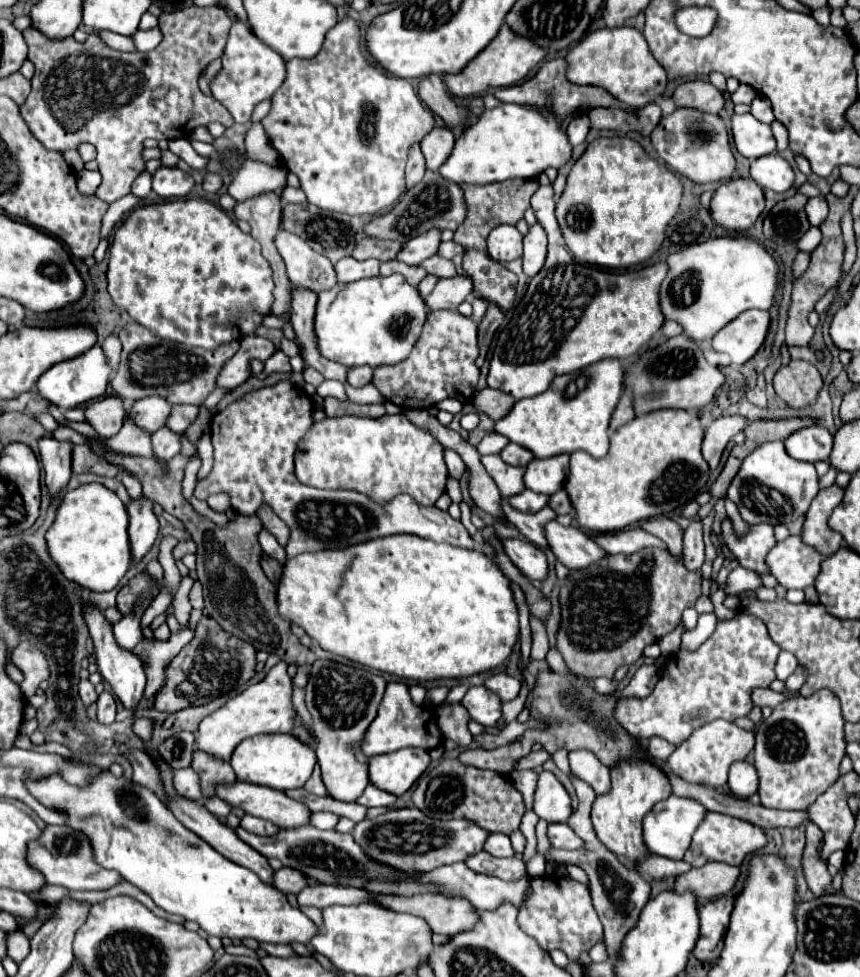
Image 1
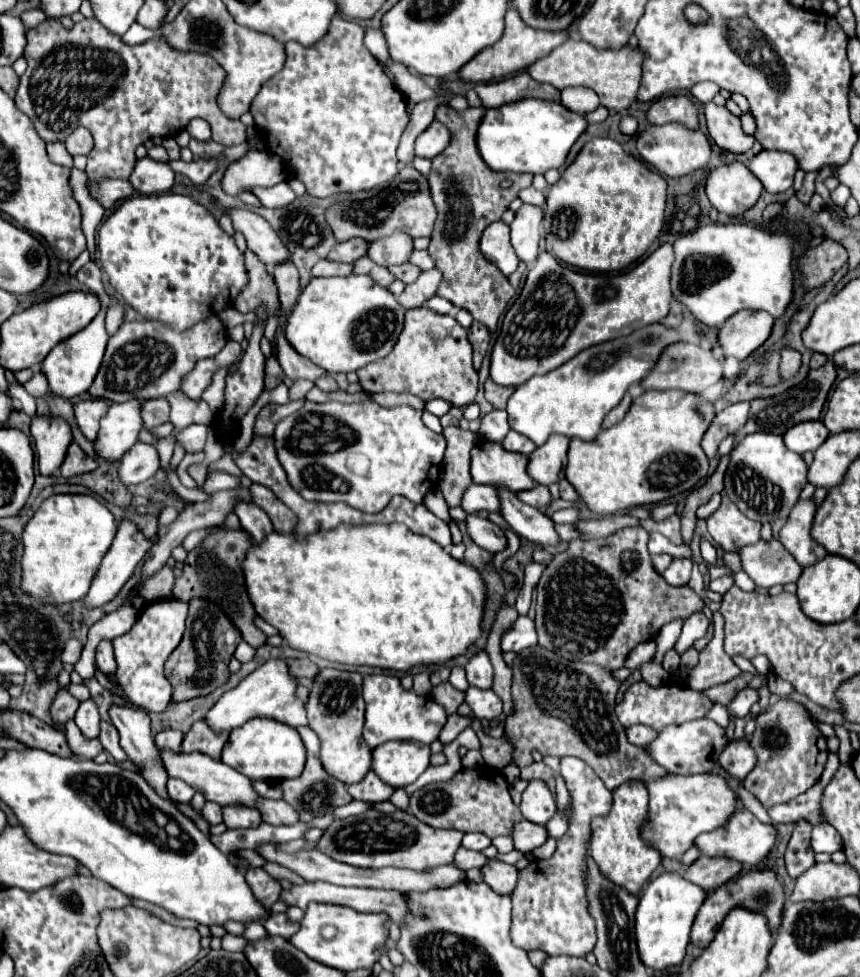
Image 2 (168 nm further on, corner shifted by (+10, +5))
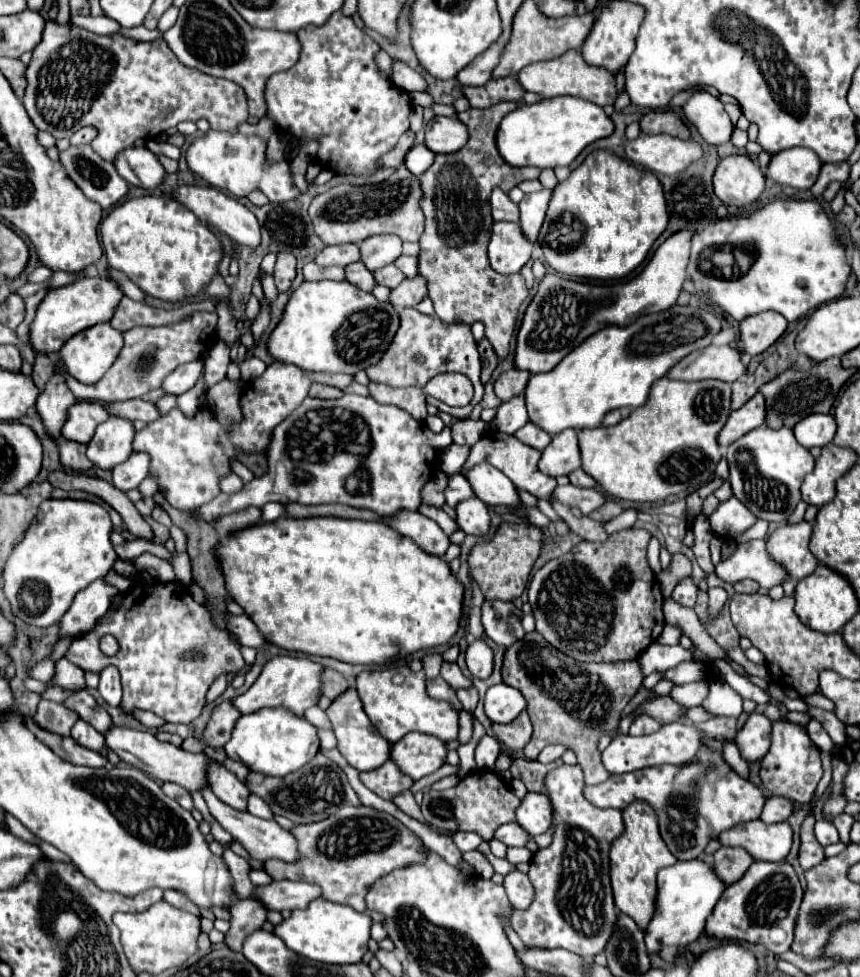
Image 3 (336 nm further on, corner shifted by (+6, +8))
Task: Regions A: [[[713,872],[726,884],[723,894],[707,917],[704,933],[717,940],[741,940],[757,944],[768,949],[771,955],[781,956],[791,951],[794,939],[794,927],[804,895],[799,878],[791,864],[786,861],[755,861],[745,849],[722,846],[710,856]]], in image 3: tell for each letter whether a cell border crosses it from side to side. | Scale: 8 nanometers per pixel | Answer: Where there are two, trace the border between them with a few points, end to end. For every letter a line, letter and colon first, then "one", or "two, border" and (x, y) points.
A: two, border (756, 861), (736, 881), (726, 885)

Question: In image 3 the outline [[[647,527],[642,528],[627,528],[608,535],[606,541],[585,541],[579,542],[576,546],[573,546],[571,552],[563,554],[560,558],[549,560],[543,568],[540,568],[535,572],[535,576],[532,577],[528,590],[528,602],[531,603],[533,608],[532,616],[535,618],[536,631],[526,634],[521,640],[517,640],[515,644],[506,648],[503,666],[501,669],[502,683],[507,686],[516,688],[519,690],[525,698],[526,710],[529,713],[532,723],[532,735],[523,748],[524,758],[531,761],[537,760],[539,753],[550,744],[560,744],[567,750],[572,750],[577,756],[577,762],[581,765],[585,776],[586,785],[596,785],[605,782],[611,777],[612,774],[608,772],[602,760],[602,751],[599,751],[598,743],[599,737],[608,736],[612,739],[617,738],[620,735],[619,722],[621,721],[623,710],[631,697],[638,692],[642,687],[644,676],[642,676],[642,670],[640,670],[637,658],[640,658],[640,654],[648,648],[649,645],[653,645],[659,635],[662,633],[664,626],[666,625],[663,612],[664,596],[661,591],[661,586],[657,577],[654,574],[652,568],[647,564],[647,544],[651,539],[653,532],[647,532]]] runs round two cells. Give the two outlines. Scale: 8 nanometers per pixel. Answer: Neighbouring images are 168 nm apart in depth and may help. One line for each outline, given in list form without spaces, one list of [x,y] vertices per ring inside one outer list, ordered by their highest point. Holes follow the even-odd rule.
[[[647,527],[642,528],[627,528],[608,535],[606,541],[585,541],[579,542],[576,546],[573,546],[571,552],[563,554],[560,558],[549,560],[543,568],[540,568],[535,572],[535,576],[532,577],[528,590],[528,602],[531,603],[533,608],[532,616],[535,618],[535,626],[538,634],[541,634],[545,641],[549,642],[551,646],[557,648],[562,654],[566,654],[570,658],[575,658],[578,662],[620,662],[620,661],[632,661],[640,658],[640,654],[648,648],[649,645],[653,645],[659,635],[662,633],[664,626],[666,625],[663,612],[664,596],[661,591],[661,586],[657,577],[654,574],[652,568],[647,564],[647,544],[651,539],[653,532],[647,532]]]
[[[533,631],[506,648],[501,675],[502,683],[519,690],[527,702],[526,710],[531,719],[533,732],[522,750],[524,758],[537,760],[545,746],[560,744],[567,750],[572,750],[577,756],[577,762],[584,772],[586,785],[601,784],[611,777],[612,774],[606,770],[603,763],[602,751],[599,751],[599,737],[608,736],[614,739],[620,735],[619,722],[623,710],[631,697],[642,687],[644,680],[637,659],[620,662],[578,662],[575,658],[562,654],[545,641],[541,634]]]

